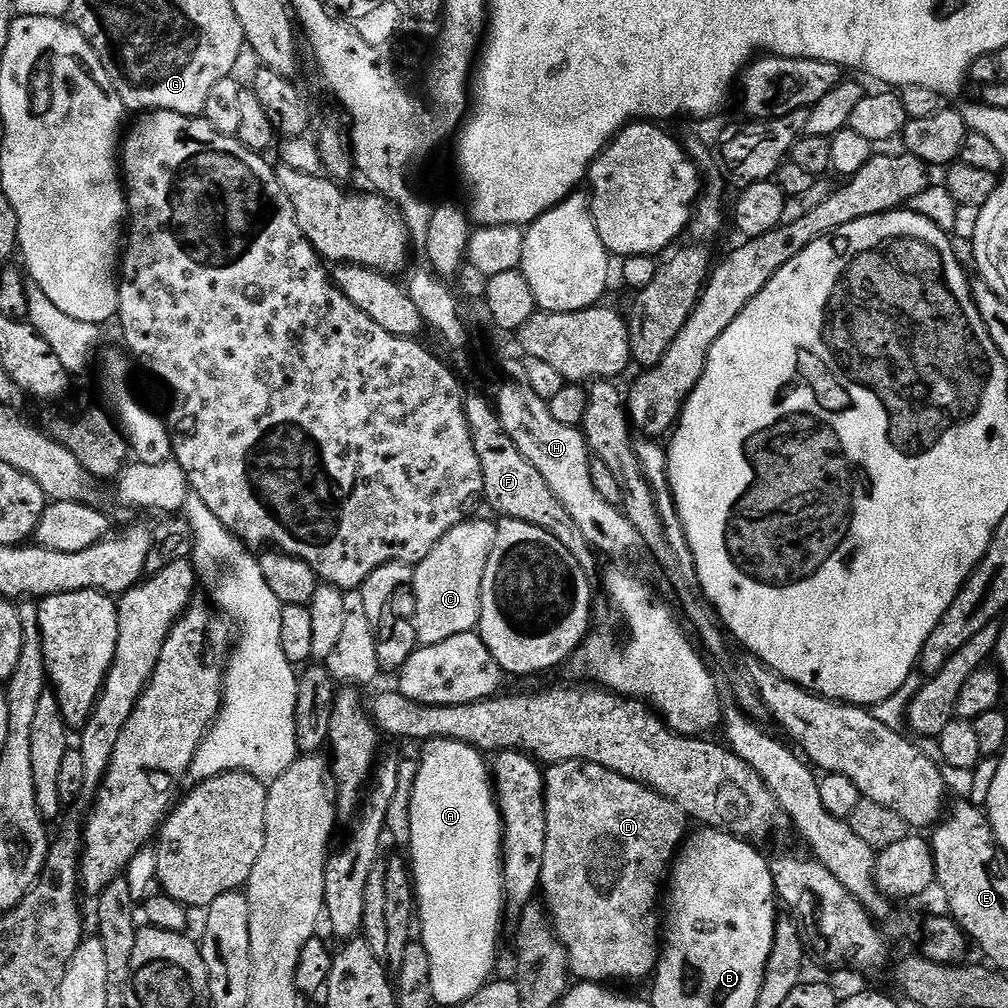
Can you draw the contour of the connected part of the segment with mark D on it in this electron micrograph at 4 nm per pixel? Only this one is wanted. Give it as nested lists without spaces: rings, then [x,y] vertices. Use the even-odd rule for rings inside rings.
[[[571,760],[551,765],[543,775],[547,828],[539,891],[544,892],[543,903],[567,950],[569,973],[580,982],[608,982],[604,980],[611,976],[629,976],[632,980],[651,977],[662,947],[652,911],[656,899],[662,896],[660,879],[665,879],[686,838],[684,813],[640,781],[626,779],[597,764]]]

